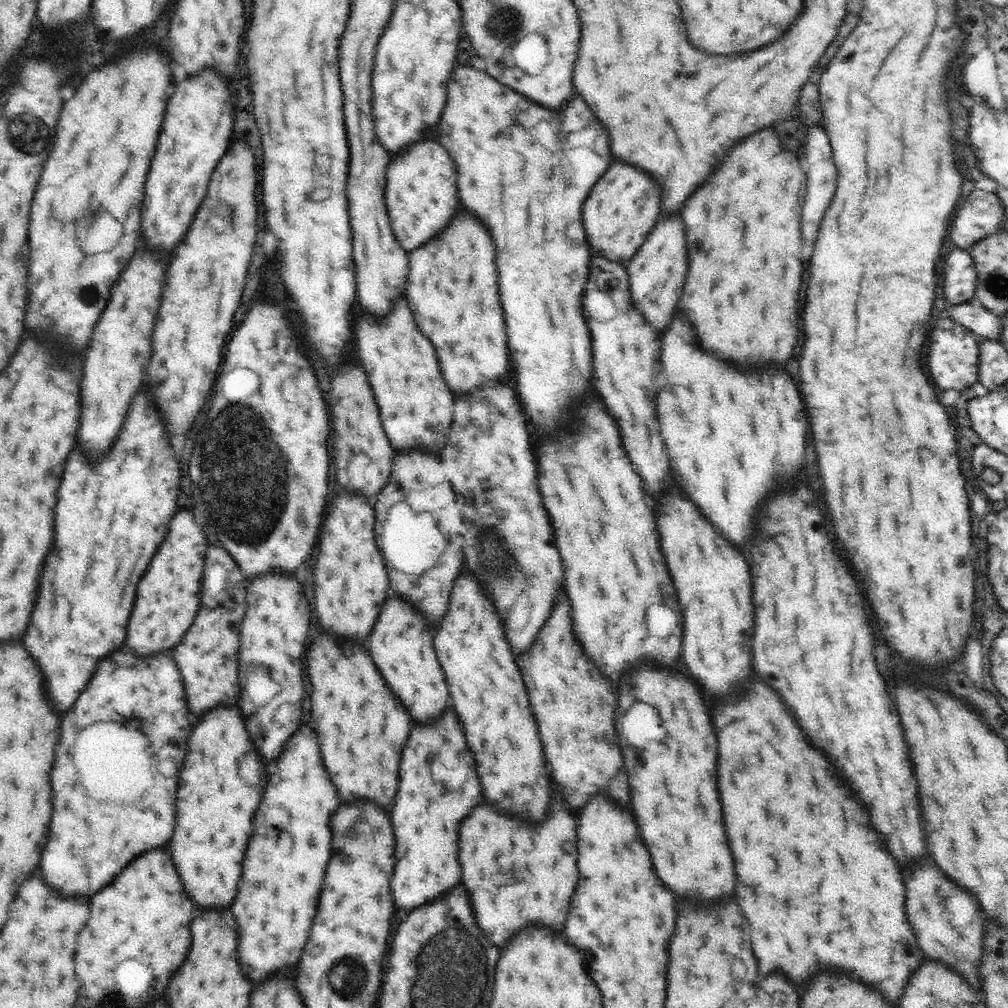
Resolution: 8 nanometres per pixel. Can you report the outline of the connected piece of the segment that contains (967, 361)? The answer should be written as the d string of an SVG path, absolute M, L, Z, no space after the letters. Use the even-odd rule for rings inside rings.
M942 319L934 332L930 334L930 354L928 354L928 368L930 376L942 390L956 389L966 391L973 384L979 382L979 344L982 338L962 326L954 319Z

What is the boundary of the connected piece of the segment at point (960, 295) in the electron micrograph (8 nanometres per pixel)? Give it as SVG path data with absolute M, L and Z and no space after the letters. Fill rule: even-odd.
M954 250L944 262L946 306L953 307L972 302L976 292L977 278L977 270L969 251Z

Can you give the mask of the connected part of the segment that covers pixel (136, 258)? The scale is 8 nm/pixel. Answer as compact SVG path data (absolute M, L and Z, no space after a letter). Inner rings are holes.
M138 248L132 256L132 262L126 266L126 270L120 274L120 280L112 288L112 300L94 328L84 360L82 420L78 430L80 446L94 460L116 440L130 402L144 384L142 374L148 370L152 358L152 346L148 340L154 332L166 268L168 258L164 254Z

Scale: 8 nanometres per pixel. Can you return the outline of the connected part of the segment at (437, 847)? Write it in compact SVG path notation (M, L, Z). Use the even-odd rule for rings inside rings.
M448 708L444 716L432 724L414 724L402 752L400 786L390 812L398 860L392 878L392 892L396 908L404 908L408 912L426 904L428 900L436 900L460 882L462 868L458 862L458 826L464 816L482 800L482 788L476 772L468 776L468 780L462 784L464 788L456 790L440 790L438 786L444 784L432 780L430 762L442 750L442 746L458 746L458 750L468 750L468 762L474 760L454 708Z

